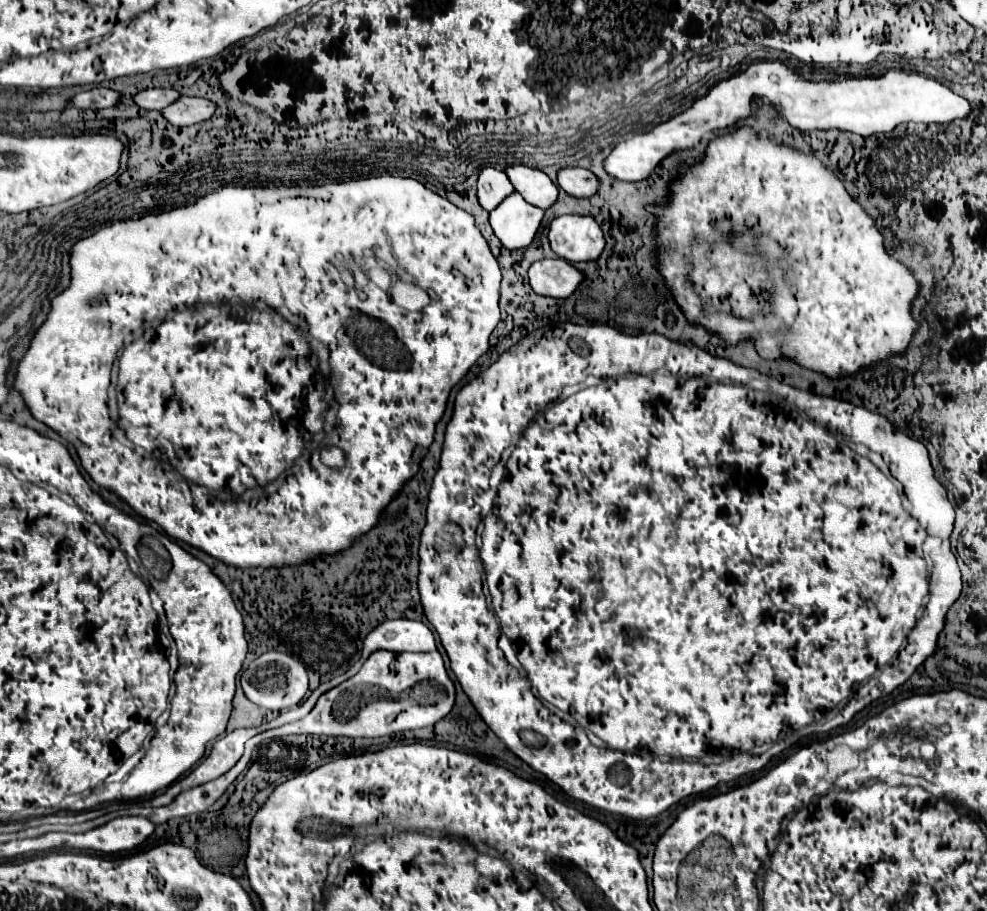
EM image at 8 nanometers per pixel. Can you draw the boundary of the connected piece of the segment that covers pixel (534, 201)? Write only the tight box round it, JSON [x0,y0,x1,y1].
[505,165,559,209]

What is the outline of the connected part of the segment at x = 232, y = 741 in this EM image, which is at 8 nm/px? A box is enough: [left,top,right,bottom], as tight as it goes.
[175,713,291,791]

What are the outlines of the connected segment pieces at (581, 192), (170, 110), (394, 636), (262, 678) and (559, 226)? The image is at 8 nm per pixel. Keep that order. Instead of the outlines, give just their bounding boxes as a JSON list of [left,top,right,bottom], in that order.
[[559,167,599,197],[163,97,217,127],[361,619,435,663],[241,651,309,711],[549,215,605,261]]

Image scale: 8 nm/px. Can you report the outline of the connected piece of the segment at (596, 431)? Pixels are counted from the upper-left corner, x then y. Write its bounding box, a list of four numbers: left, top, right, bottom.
[419,321,961,819]

